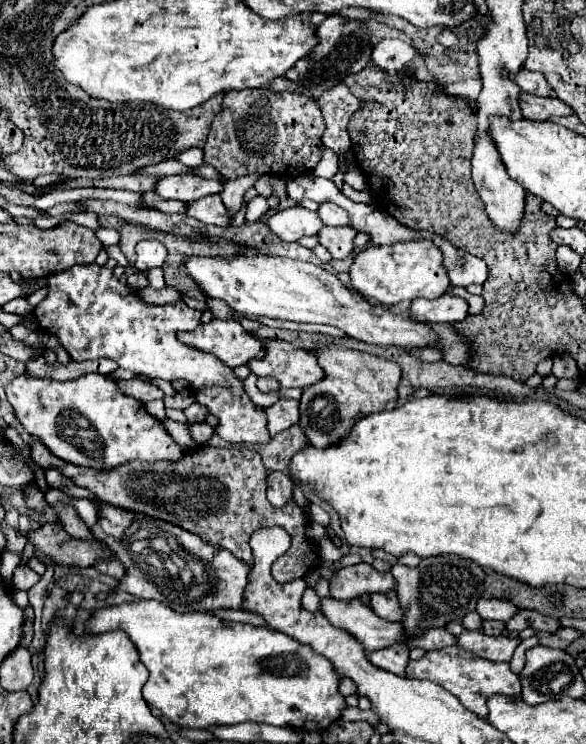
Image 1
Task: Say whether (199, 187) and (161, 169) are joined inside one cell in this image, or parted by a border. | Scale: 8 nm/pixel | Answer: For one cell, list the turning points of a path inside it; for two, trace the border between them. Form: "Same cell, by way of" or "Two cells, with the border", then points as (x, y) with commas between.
Two cells, with the border (161, 177), (177, 174), (189, 175), (192, 173)

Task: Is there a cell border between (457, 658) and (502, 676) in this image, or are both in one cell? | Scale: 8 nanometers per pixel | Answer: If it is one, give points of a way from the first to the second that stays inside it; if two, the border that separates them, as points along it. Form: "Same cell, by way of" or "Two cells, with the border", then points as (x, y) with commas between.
Same cell, by way of (480, 668)

